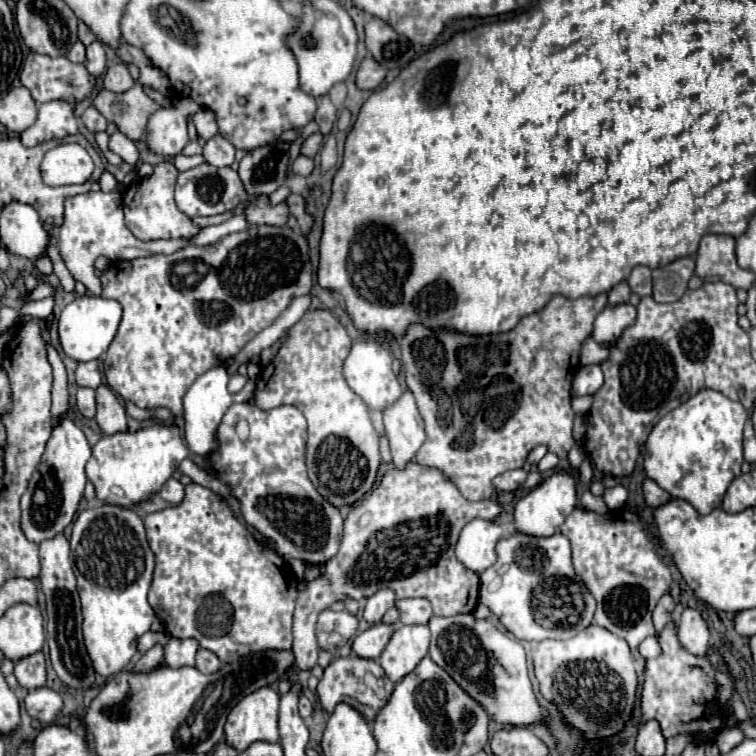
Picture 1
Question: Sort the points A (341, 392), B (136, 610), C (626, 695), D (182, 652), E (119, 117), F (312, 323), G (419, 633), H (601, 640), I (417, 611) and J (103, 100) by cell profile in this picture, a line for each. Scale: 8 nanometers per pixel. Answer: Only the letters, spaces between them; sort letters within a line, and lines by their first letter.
A F
B
C H
D
E J
G
I

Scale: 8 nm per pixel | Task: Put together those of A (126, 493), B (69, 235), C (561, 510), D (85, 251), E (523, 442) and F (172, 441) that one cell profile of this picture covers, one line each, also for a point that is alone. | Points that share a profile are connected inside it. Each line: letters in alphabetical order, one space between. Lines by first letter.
A F
B D
C
E

